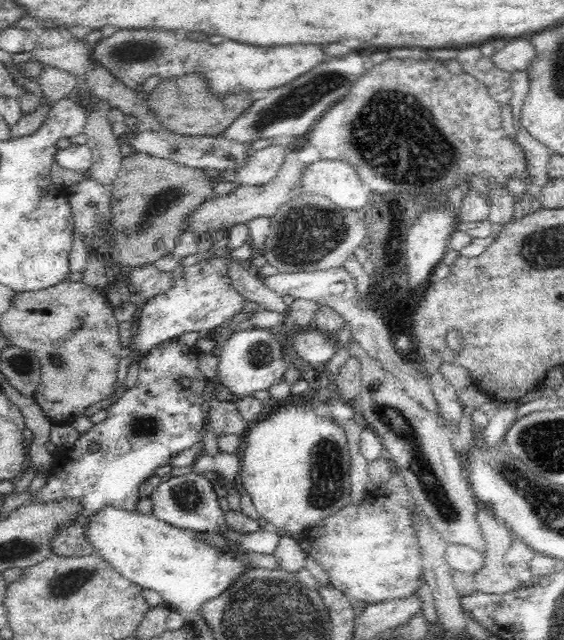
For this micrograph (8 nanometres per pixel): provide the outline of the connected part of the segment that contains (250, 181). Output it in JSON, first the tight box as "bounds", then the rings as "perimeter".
{"bounds":[237,142,288,185],"perimeter":[[[283,142],[253,151],[252,156],[237,169],[239,185],[265,185],[279,173],[288,148]]]}

